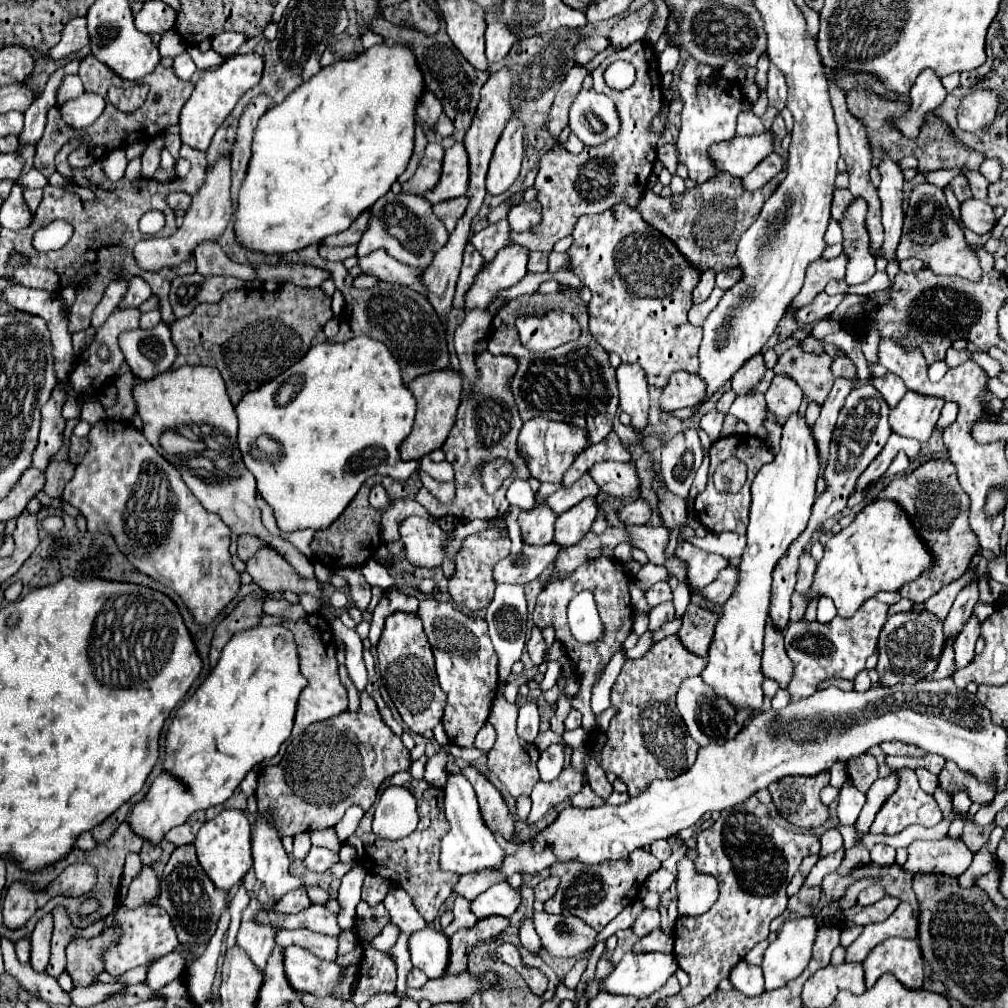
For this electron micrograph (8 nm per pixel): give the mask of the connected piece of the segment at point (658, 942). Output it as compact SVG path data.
M655 928L653 932L649 932L649 936L643 936L635 942L633 952L665 952L671 954L673 952L673 940L667 938L661 928Z

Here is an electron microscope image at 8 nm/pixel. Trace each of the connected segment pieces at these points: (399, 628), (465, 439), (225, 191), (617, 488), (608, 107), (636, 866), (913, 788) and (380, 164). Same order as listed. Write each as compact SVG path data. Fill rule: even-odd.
M395 612L385 620L385 630L381 634L381 642L377 646L379 658L379 676L385 682L385 688L399 710L403 722L409 730L423 734L441 722L447 696L439 686L435 674L435 660L427 636L423 632L421 618L409 612Z
M483 352L475 360L479 378L469 390L469 396L461 400L457 422L453 430L447 436L447 442L443 446L447 460L455 468L455 500L451 504L443 504L439 498L434 497L426 488L422 487L416 494L415 499L419 502L434 518L443 518L451 514L457 520L495 520L497 516L501 518L509 502L505 498L505 492L509 484L515 478L529 478L529 470L525 468L525 462L521 454L517 452L517 432L521 430L521 418L517 412L517 404L513 400L513 394L509 390L509 380L517 372L517 358L513 356L493 356L489 352ZM495 458L503 458L513 466L513 474L503 482L503 486L495 494L487 494L481 484L479 476L479 466L485 462L491 462Z
M227 156L219 158L213 168L205 174L203 186L193 194L189 212L185 214L183 226L171 238L149 238L135 246L135 262L147 271L158 271L165 266L177 266L189 260L189 254L197 244L205 240L217 240L231 220L231 160Z
M597 462L589 468L589 474L603 492L617 498L629 498L639 490L639 476L633 462Z
M583 90L575 96L569 110L571 132L589 146L597 146L615 136L619 116L613 100L595 90Z
M635 850L631 852L627 858L617 860L617 862L605 862L605 864L597 864L593 868L585 866L585 864L555 864L551 870L557 872L561 878L561 884L555 892L553 898L549 898L543 904L543 910L547 914L561 914L561 916L577 916L581 920L585 920L587 926L591 926L593 930L603 930L625 906L629 906L629 894L631 894L631 902L637 898L637 890L639 886L645 882L645 878L659 870L661 862L645 852L645 850Z
M901 770L901 788L881 806L875 822L871 824L871 834L899 834L911 824L935 826L943 818L933 796L919 788L913 770Z
M373 46L365 54L357 56L355 60L337 60L335 64L321 68L311 80L307 80L301 88L297 88L293 94L285 98L285 102L269 108L265 116L261 116L255 134L253 134L253 146L251 146L251 158L247 164L247 176L243 178L239 198L237 198L237 208L233 214L233 232L235 240L253 252L263 252L263 254L289 254L303 250L311 244L321 244L327 236L339 234L347 230L361 212L365 212L369 206L373 206L381 196L385 196L393 182L405 172L411 152L413 152L413 128L415 128L415 108L417 100L421 98L425 90L425 84L421 82L421 72L417 72L417 64L413 64L413 52L405 46Z

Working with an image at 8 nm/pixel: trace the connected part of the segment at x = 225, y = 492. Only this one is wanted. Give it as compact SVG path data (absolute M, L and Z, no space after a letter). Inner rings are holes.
M181 366L177 370L161 372L151 380L139 380L133 386L133 400L143 422L143 436L169 464L173 464L181 472L189 490L209 512L219 514L233 534L251 534L265 540L265 544L273 546L273 550L281 558L285 558L301 576L315 576L311 560L281 536L269 534L261 522L261 510L255 502L255 478L241 460L241 452L237 448L235 408L225 392L225 382L221 380L217 368ZM167 430L179 434L185 440L191 440L189 444L185 444L185 450L181 450L179 454L169 454L159 444L161 434Z

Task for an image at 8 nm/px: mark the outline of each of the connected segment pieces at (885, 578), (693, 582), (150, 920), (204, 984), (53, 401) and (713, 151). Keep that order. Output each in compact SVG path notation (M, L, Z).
M891 500L869 502L855 516L849 528L843 528L827 540L809 594L803 596L794 592L791 597L790 621L797 622L803 618L813 596L829 596L835 602L837 616L851 618L865 600L873 598L877 592L899 590L901 584L915 580L925 568L929 568L927 564L933 564L933 556L929 556L927 546L915 534L915 528L901 506Z
M687 542L677 544L675 558L687 566L685 584L691 590L705 588L707 584L711 584L717 578L717 572L721 572L721 568L729 566L727 558L723 558L719 554L705 552L705 550L695 548L693 544L687 544Z
M145 904L145 906L139 906L135 910L121 906L115 912L113 926L121 928L119 942L105 948L105 952L103 952L105 972L109 972L111 976L123 976L131 968L149 966L149 964L153 964L161 956L167 956L169 952L173 952L179 946L179 940L177 940L177 934L175 934L175 928L173 928L169 914L157 904Z
M225 912L225 916L221 916L221 924L219 924L217 932L213 934L211 942L207 944L205 952L187 966L189 994L193 996L193 1000L197 1000L197 1004L203 1004L211 998L211 988L213 988L213 980L215 980L215 972L217 972L217 958L219 958L221 942L223 942L227 928L229 928L229 912Z
M57 386L53 390L51 398L41 408L43 424L41 424L41 432L39 432L39 444L33 452L33 464L31 464L33 468L37 468L41 472L45 472L51 452L61 448L61 432L65 428L65 420L61 416L63 402L65 402L65 392L61 390L61 386Z
M767 130L765 134L757 134L757 136L735 136L729 142L717 142L709 148L709 160L713 162L715 170L719 172L727 172L733 178L743 178L747 176L765 156L769 156L773 152L773 136L771 130Z

